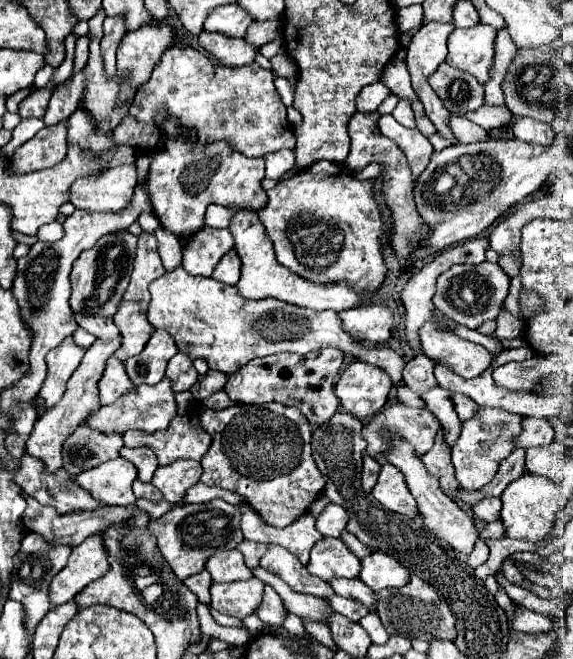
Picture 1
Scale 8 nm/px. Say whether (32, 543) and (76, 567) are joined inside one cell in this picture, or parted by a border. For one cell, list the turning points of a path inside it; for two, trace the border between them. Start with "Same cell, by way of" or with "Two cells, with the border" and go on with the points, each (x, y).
Two cells, with the border (50, 608), (49, 585), (53, 577), (58, 575), (61, 569), (64, 569), (65, 565), (67, 565), (72, 548)

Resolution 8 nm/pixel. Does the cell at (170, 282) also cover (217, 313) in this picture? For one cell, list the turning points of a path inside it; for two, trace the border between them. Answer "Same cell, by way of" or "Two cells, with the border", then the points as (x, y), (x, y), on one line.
Same cell, by way of (207, 306)

